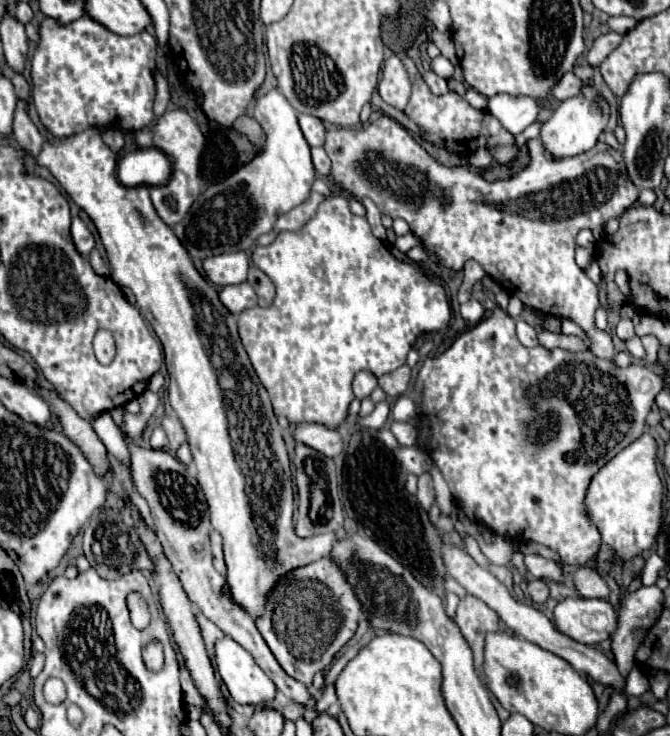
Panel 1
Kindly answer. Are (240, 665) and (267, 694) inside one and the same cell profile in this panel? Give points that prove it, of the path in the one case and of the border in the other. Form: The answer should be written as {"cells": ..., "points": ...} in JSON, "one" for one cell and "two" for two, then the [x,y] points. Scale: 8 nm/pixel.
{"cells":"one","points":[[254,685]]}

